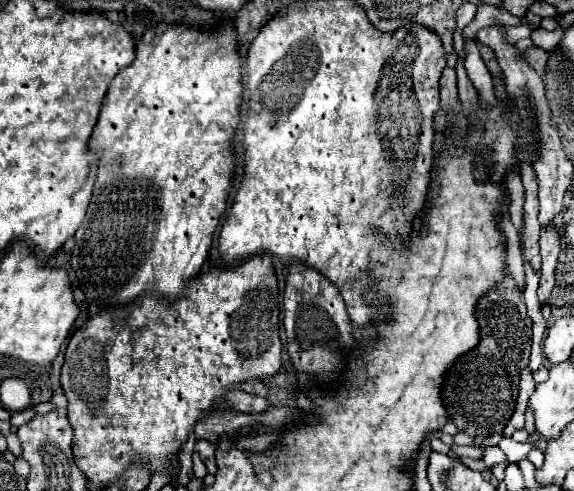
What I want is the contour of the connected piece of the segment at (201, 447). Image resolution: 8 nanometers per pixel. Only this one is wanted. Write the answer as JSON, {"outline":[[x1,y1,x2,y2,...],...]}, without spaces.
{"outline":[[197,441,195,443,195,451,199,453,201,461,207,465,207,471,209,473,215,473,217,471,217,465,215,465,215,447,213,443,207,443,207,441]]}

